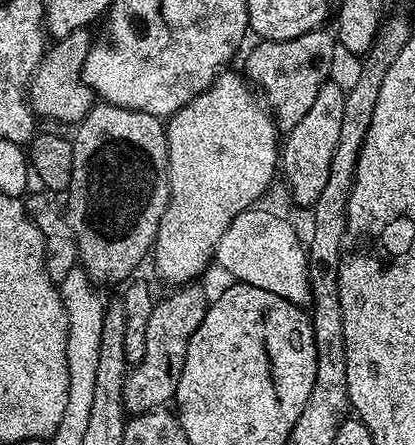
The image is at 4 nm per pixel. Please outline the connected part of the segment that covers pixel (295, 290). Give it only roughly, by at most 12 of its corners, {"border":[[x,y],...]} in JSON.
{"border":[[262,206],[227,226],[215,253],[234,281],[305,306],[303,236]]}

